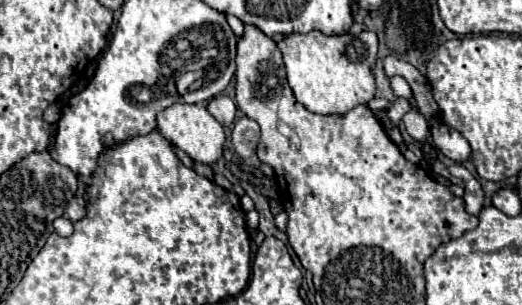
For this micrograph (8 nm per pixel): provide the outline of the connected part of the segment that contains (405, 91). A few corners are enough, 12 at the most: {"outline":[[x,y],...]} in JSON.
{"outline":[[400,75],[390,79],[396,97],[410,99],[414,107],[410,85]]}

